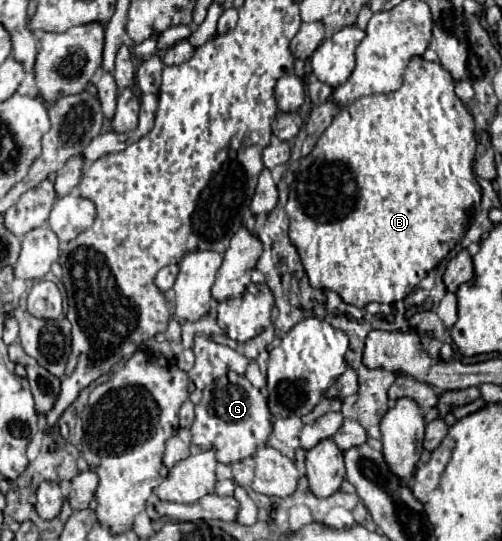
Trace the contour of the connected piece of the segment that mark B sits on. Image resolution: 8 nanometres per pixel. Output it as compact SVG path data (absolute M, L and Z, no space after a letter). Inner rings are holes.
M413 57L409 61L405 75L403 75L403 85L397 91L385 93L385 95L361 97L353 105L341 109L335 115L333 123L319 137L311 155L307 157L309 163L301 165L295 181L291 183L289 201L285 207L285 213L289 217L289 237L291 237L291 243L297 247L297 253L303 261L309 283L317 289L335 291L345 303L355 305L355 307L363 307L373 301L375 303L395 303L395 301L405 299L419 285L419 281L431 269L435 269L449 255L449 251L463 239L461 235L467 231L474 206L481 202L481 187L473 173L475 145L477 145L477 141L475 141L473 117L467 111L467 107L461 103L461 99L455 95L453 77L439 63L425 61L423 57Z

